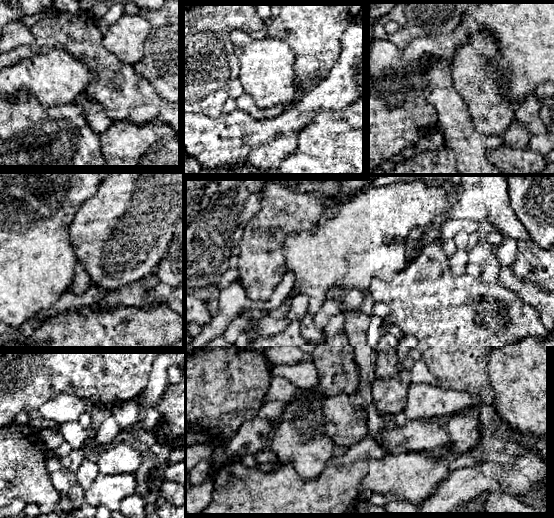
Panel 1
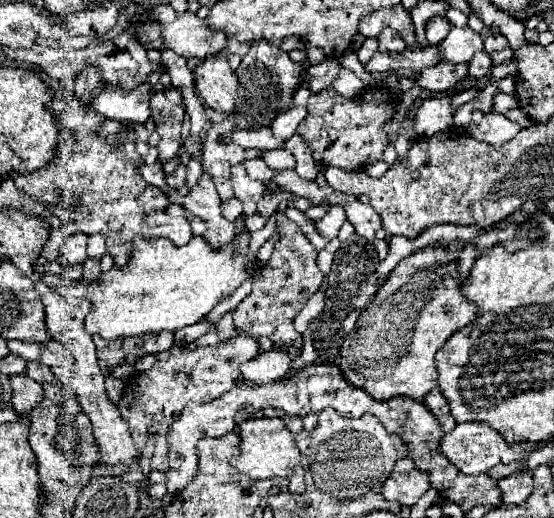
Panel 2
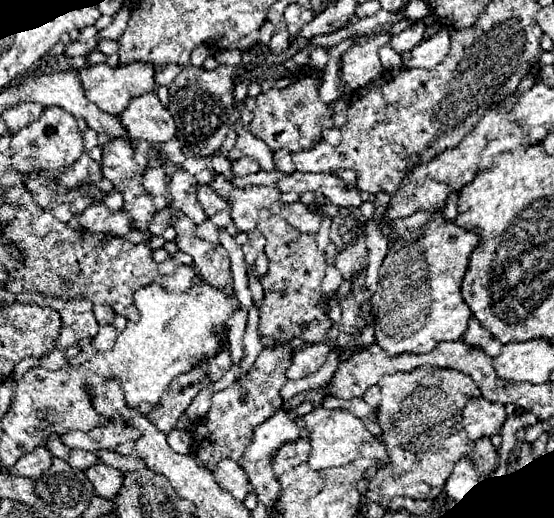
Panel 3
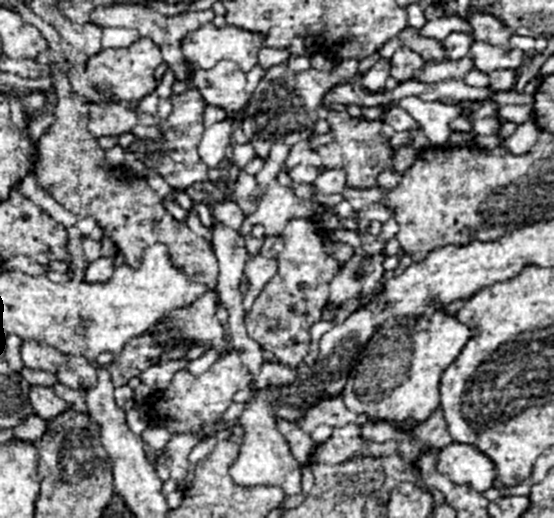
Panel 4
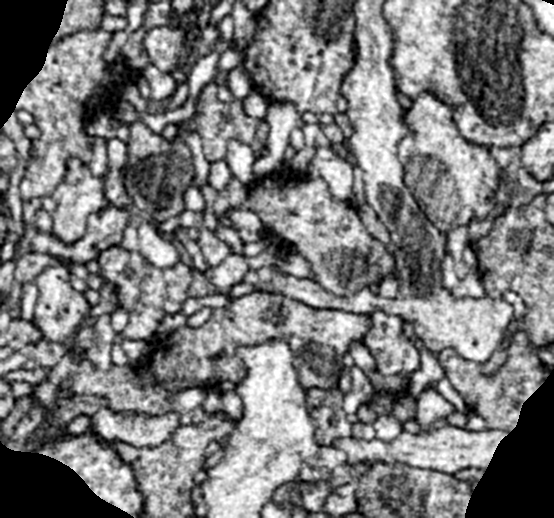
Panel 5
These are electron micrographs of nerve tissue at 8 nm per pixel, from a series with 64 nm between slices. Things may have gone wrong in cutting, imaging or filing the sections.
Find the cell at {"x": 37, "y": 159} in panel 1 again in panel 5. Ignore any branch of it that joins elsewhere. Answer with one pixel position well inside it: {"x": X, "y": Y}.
{"x": 462, "y": 35}

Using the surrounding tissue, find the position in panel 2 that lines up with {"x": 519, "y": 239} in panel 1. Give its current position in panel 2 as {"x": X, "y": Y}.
{"x": 34, "y": 270}

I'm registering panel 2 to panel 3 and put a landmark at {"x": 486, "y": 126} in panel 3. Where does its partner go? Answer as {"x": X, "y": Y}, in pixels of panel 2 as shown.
{"x": 521, "y": 219}

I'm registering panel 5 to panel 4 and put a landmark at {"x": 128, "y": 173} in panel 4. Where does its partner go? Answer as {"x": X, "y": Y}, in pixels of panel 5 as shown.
{"x": 155, "y": 346}

